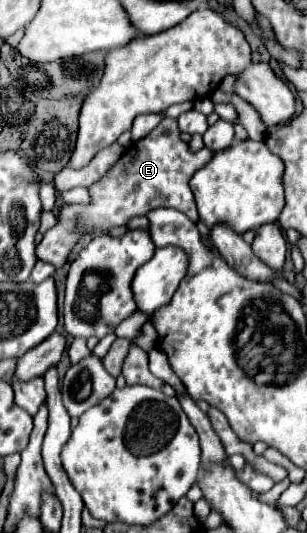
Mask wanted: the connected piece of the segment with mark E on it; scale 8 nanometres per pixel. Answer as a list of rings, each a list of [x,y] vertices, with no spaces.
[[[164,117],[162,123],[144,139],[136,141],[120,161],[102,177],[98,183],[90,187],[92,203],[90,205],[66,205],[60,211],[56,227],[44,233],[44,239],[36,245],[36,257],[40,261],[52,263],[54,267],[62,267],[68,261],[68,253],[74,243],[80,239],[80,233],[88,227],[110,229],[114,225],[126,225],[134,215],[146,215],[156,207],[172,207],[188,215],[192,221],[198,221],[196,203],[192,199],[192,191],[188,181],[214,153],[204,147],[198,153],[192,153],[188,145],[180,139],[180,131],[174,119]]]

